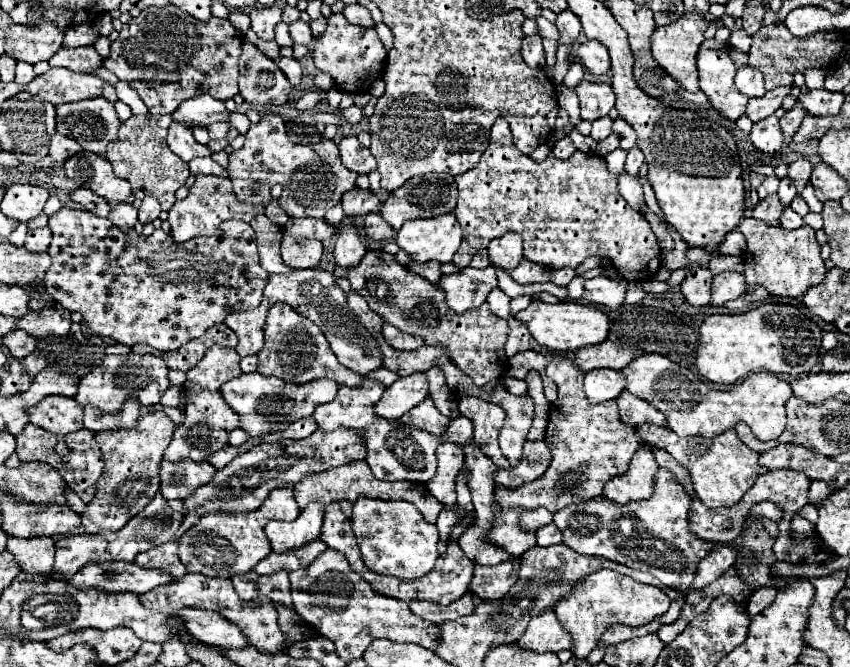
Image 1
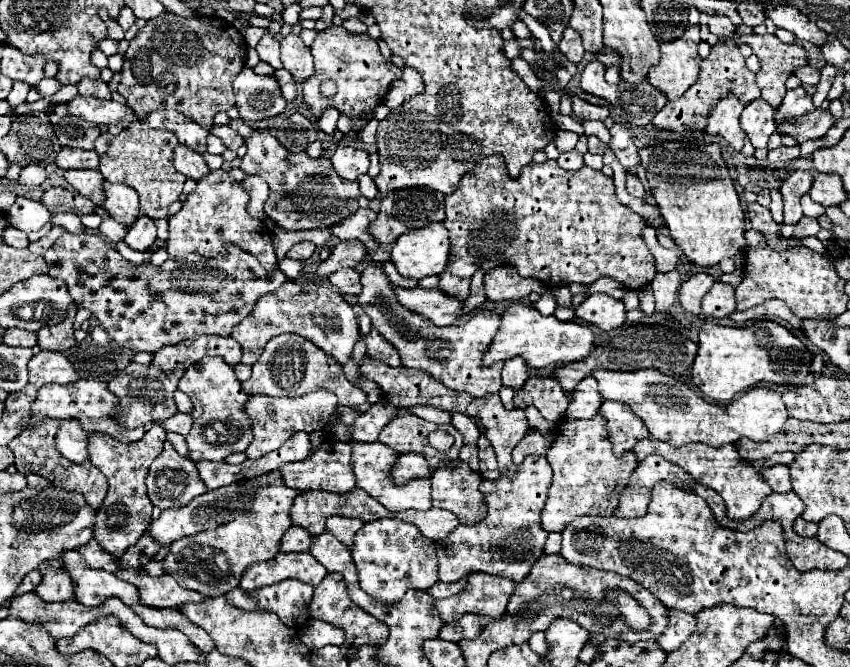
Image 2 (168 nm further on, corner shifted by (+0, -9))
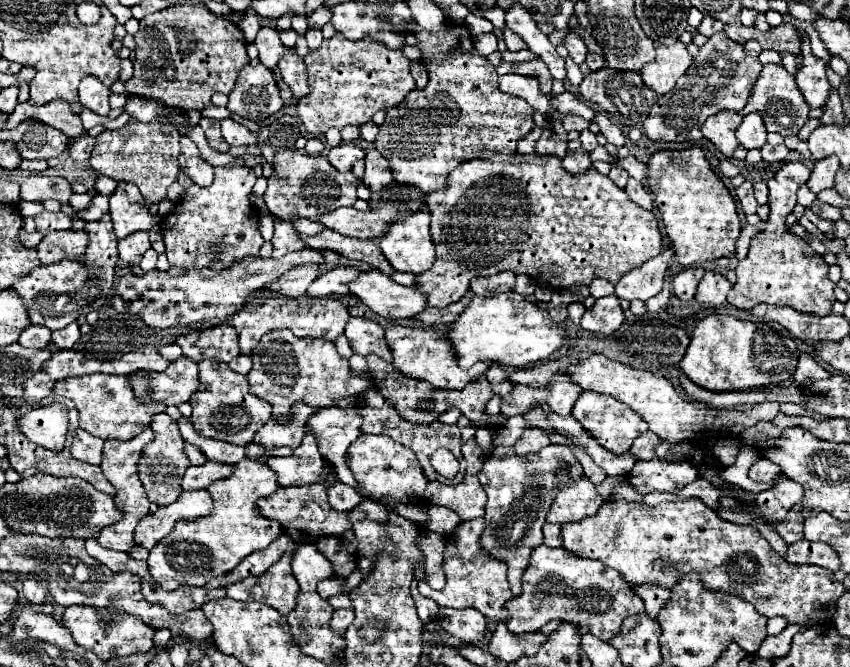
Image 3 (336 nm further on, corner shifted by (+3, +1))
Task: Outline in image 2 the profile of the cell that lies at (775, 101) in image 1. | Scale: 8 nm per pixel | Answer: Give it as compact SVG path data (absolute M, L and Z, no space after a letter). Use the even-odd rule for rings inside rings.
M803 86L795 88L795 90L787 90L787 96L783 98L781 106L775 110L775 118L777 118L777 126L779 122L783 122L787 116L803 116L807 112L813 112L815 106L811 102L811 96L803 90Z

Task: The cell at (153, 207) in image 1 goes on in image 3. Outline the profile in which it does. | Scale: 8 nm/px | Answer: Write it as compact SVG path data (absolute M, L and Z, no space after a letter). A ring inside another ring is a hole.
M136 232L118 242L118 256L126 264L126 268L140 266L140 260L148 248L150 248L148 232Z

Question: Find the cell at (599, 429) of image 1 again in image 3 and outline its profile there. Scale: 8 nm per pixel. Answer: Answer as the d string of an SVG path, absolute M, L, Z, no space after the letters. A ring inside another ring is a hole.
M560 472L558 478L564 484L558 490L556 500L552 502L546 522L552 522L552 524L580 522L582 518L596 514L598 508L604 504L604 500L596 492L596 484L592 484L586 476L582 476L574 484L566 484L566 482L570 482L570 478L564 472Z

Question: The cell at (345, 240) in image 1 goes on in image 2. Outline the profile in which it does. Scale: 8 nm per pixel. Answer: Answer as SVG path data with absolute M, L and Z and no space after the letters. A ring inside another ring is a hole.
M341 268L337 272L333 272L327 278L341 294L353 294L357 296L361 292L361 284L359 284L359 272L355 268Z

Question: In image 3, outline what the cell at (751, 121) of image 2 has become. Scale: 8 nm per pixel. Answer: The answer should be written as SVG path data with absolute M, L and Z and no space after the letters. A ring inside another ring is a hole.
M754 112L754 114L748 114L742 124L738 126L736 130L736 138L738 138L738 144L746 150L754 150L754 148L762 148L766 144L766 128L764 128L764 122L760 120L760 114Z

